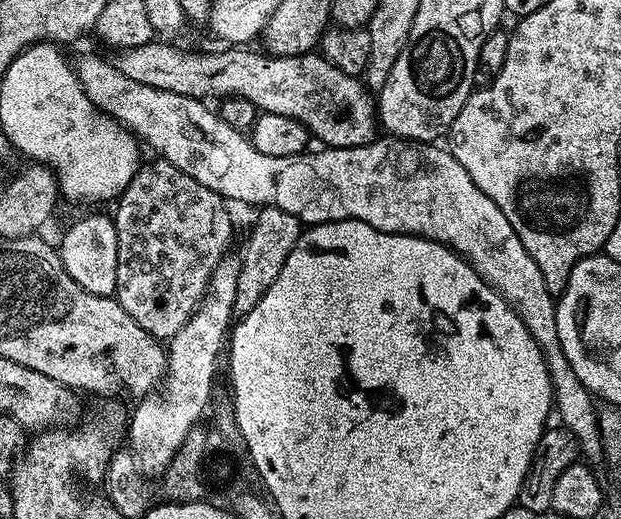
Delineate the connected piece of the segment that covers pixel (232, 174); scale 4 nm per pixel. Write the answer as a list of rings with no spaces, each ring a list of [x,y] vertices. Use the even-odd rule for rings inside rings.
[[[84,56],[80,61],[75,61],[74,67],[76,77],[84,87],[86,98],[90,98],[95,108],[99,108],[104,115],[123,124],[133,136],[141,141],[146,140],[161,159],[170,162],[176,169],[188,174],[190,178],[194,178],[207,189],[218,193],[225,201],[234,200],[252,204],[254,208],[275,206],[292,214],[306,226],[349,219],[362,221],[379,232],[397,233],[399,236],[420,236],[423,240],[433,240],[463,256],[474,271],[498,295],[503,296],[512,305],[513,310],[520,315],[522,322],[530,330],[534,342],[538,342],[550,374],[555,415],[557,417],[560,415],[559,423],[568,428],[570,434],[574,434],[583,459],[588,462],[605,459],[604,440],[600,437],[597,401],[592,393],[586,390],[586,386],[578,382],[578,374],[574,374],[574,366],[566,362],[566,354],[562,354],[562,346],[558,342],[558,318],[554,293],[549,290],[542,279],[538,262],[534,262],[534,258],[526,254],[526,246],[522,246],[522,238],[514,234],[514,226],[506,222],[506,214],[502,214],[502,210],[498,210],[498,206],[494,206],[494,202],[490,202],[490,198],[486,198],[486,194],[482,194],[482,190],[478,190],[478,186],[472,184],[470,174],[466,174],[462,162],[455,160],[451,152],[440,146],[424,146],[424,170],[420,172],[420,176],[416,176],[414,180],[402,180],[400,174],[394,174],[396,180],[390,180],[390,190],[394,188],[394,182],[400,182],[400,184],[406,182],[408,194],[404,194],[404,202],[386,202],[388,175],[380,178],[380,170],[372,172],[372,168],[368,168],[368,156],[364,156],[364,152],[368,150],[363,146],[325,147],[318,149],[320,150],[318,152],[308,150],[298,155],[262,154],[253,146],[251,139],[243,131],[234,129],[224,122],[219,113],[215,109],[210,110],[205,105],[207,103],[199,97],[174,94],[173,91],[158,90],[152,86],[142,86],[142,82],[134,82],[134,78],[126,78],[126,74],[122,74],[122,70],[118,70],[111,59],[103,60],[100,56]]]

